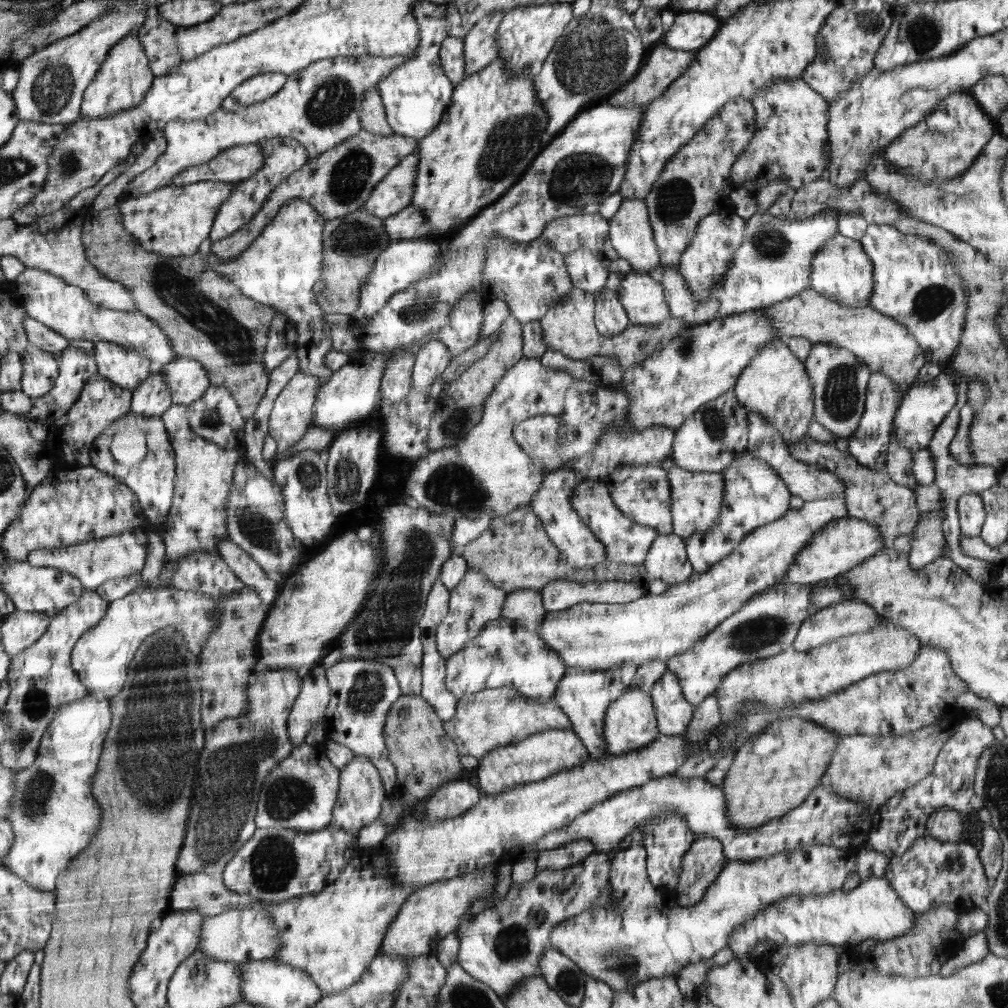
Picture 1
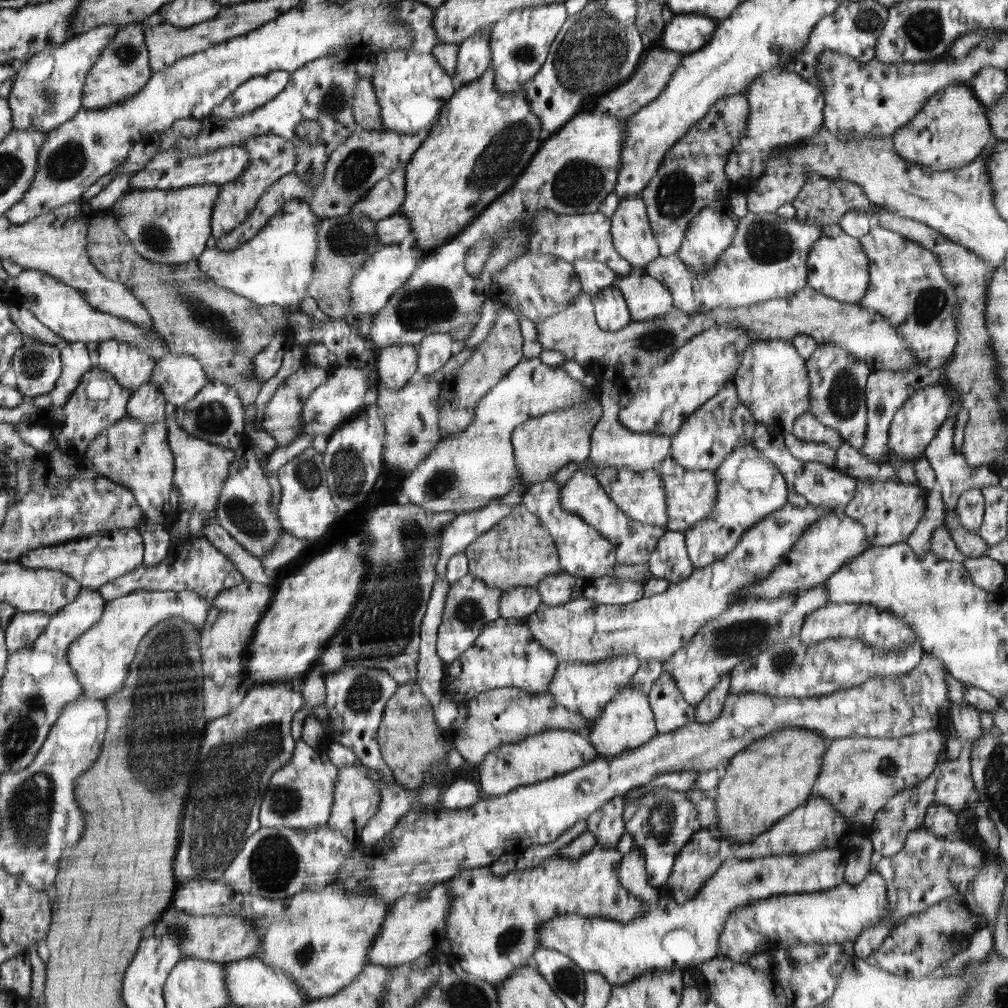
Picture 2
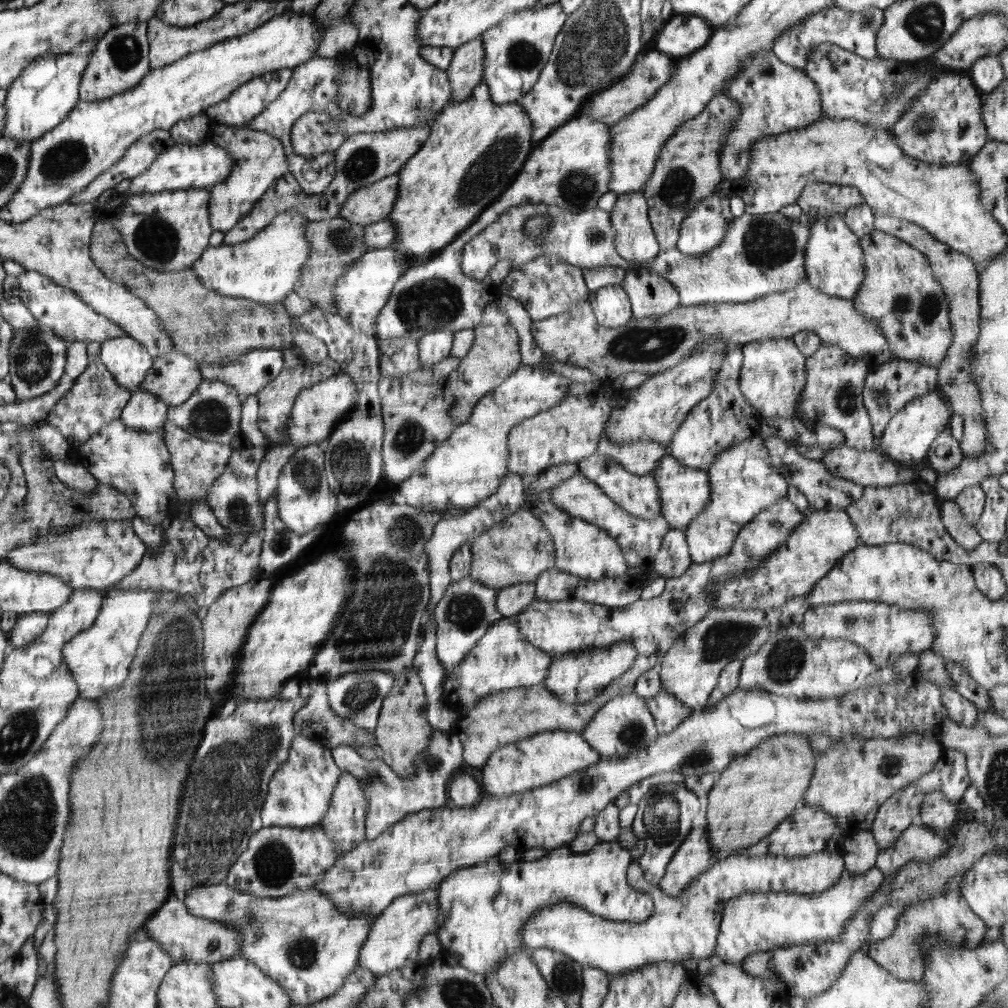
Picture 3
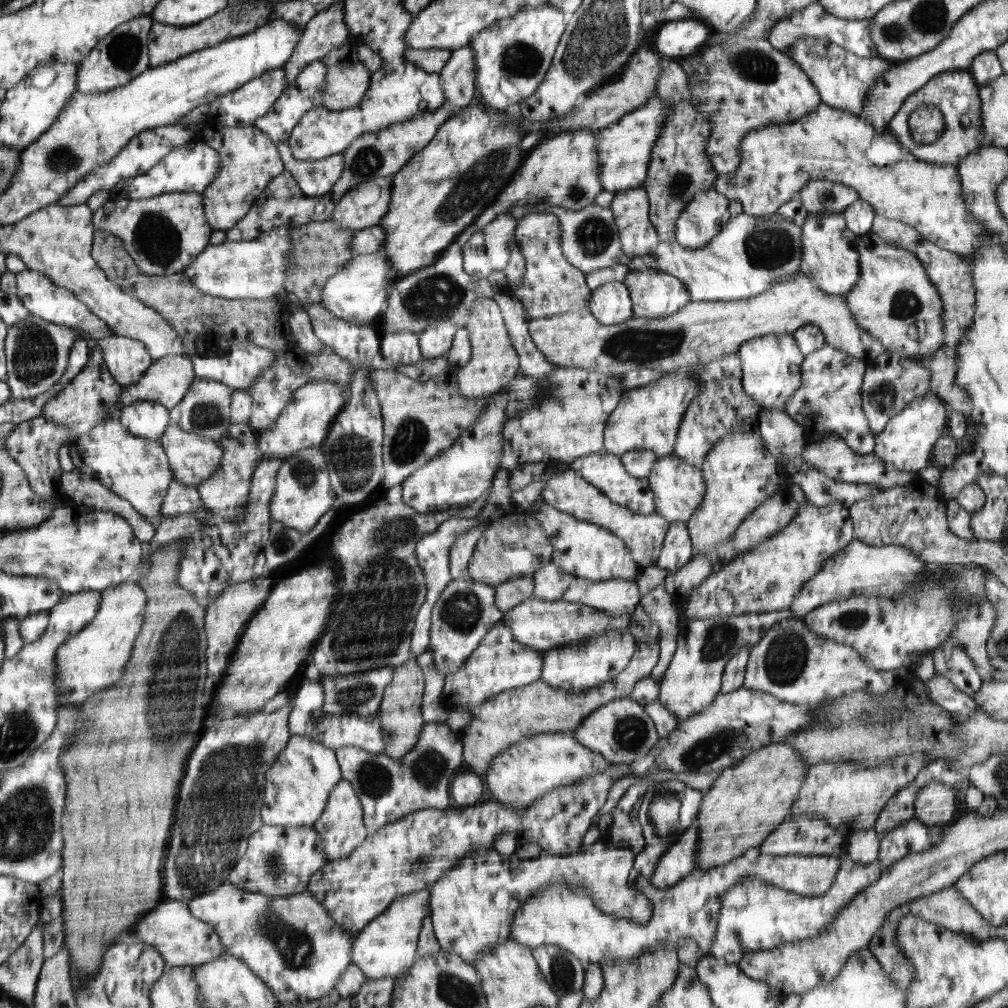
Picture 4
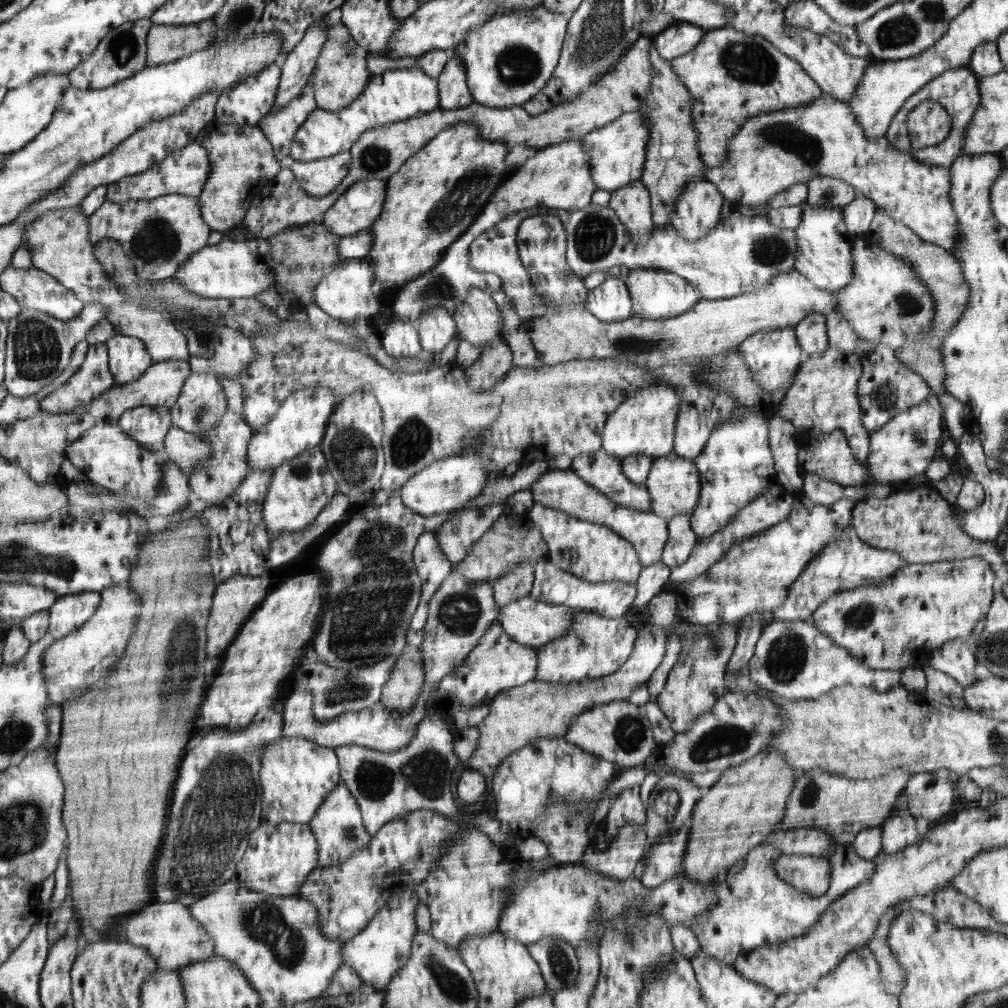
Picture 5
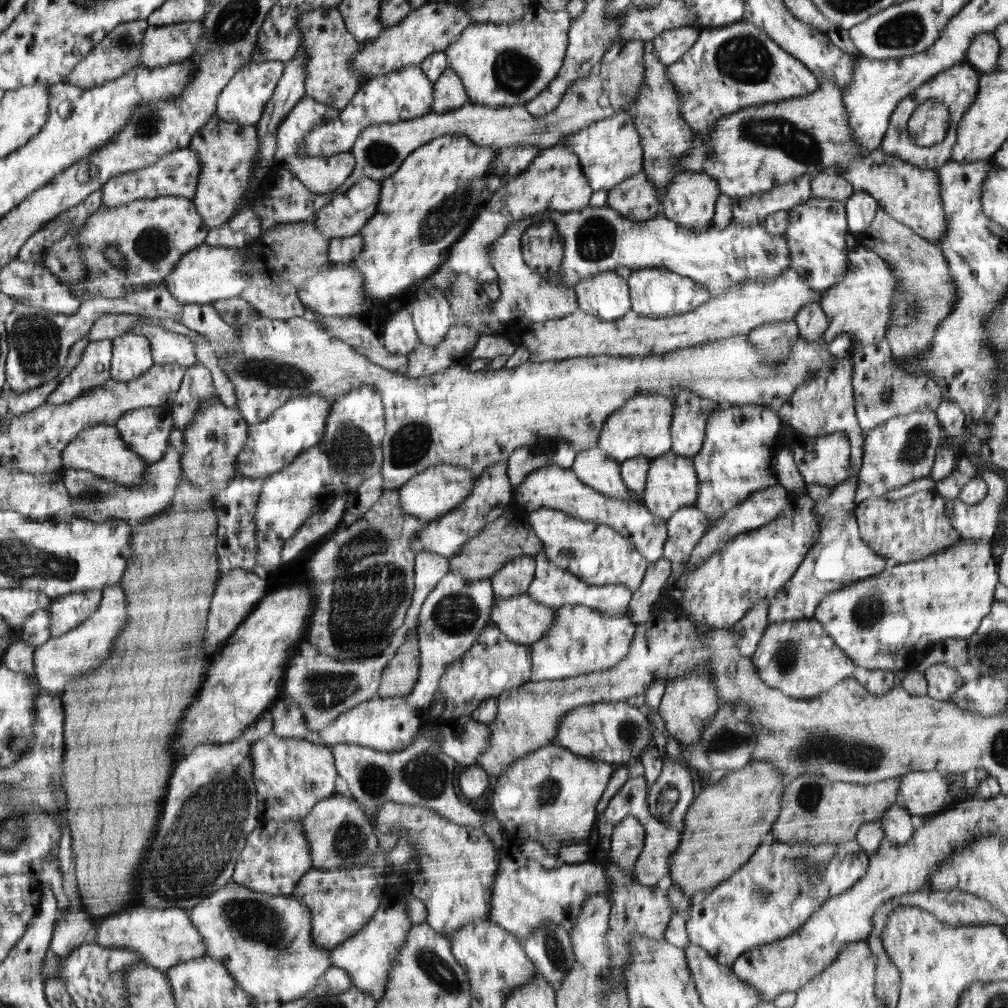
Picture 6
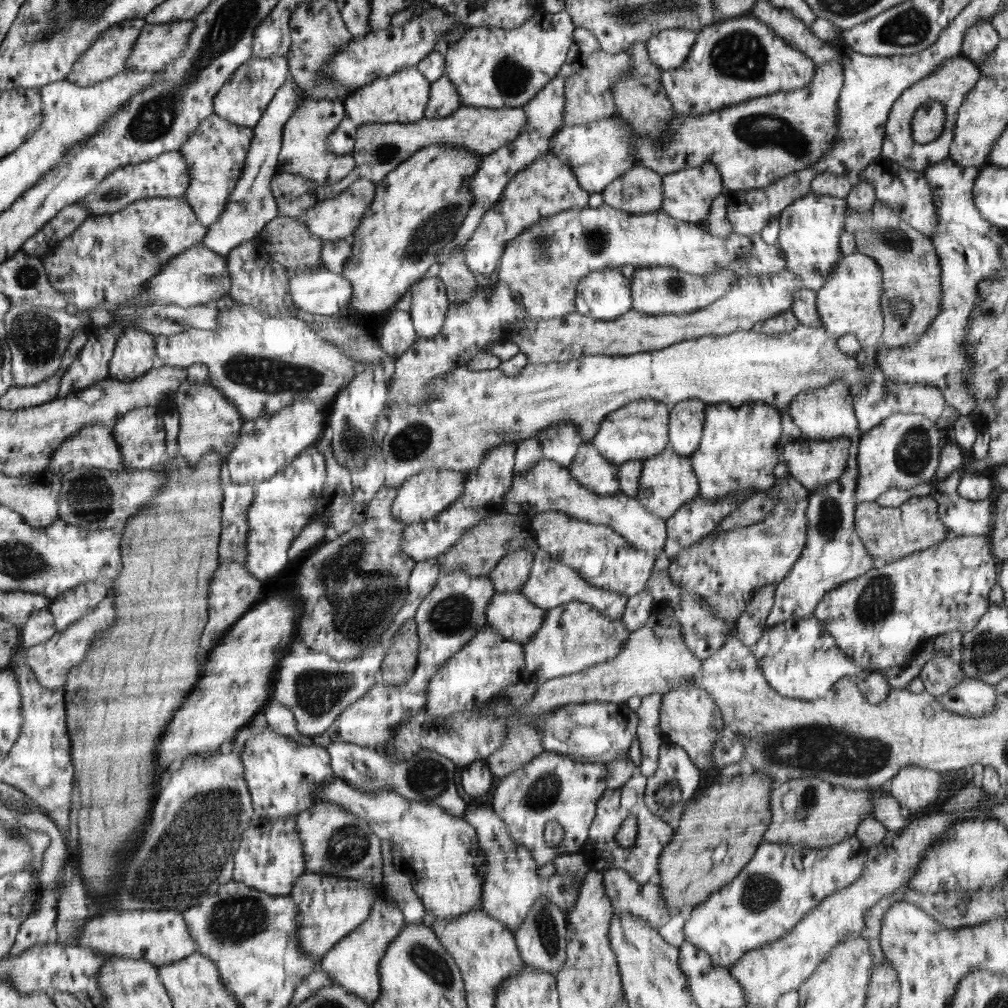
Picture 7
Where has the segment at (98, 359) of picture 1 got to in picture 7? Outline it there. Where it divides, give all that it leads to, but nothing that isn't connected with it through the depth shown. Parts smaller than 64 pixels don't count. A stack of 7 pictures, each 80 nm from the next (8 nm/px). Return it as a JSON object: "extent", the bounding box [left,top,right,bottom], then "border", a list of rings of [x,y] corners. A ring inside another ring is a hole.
{"extent":[108,328,155,381],"border":[[[127,328],[120,334],[112,350],[112,358],[108,364],[109,378],[130,381],[141,377],[153,364],[155,346],[151,334],[145,334],[137,328]]]}

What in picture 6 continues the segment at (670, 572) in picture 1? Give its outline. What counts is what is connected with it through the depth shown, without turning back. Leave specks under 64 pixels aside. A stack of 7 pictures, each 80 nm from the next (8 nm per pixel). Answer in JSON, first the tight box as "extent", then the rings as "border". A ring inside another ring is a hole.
{"extent":[662,504,709,572],"border":[[[694,504],[676,510],[666,521],[666,539],[662,556],[676,572],[686,562],[701,535],[709,528],[708,518]]]}

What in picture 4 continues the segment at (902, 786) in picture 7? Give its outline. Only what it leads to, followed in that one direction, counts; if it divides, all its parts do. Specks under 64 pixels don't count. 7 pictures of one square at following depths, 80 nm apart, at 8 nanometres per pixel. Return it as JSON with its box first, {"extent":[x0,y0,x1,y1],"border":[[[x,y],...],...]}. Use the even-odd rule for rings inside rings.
{"extent":[913,780,955,826],"border":[[[938,780],[923,783],[921,790],[915,793],[913,818],[926,826],[947,825],[953,818],[953,812],[955,812],[954,791]]]}

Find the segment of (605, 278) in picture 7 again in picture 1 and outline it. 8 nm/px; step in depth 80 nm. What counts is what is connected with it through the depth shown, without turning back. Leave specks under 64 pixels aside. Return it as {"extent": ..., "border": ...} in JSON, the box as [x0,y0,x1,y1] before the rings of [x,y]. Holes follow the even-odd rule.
{"extent":[594,289,629,337],"border":[[[601,289],[594,299],[594,326],[603,337],[611,337],[628,331],[629,323],[617,295]]]}

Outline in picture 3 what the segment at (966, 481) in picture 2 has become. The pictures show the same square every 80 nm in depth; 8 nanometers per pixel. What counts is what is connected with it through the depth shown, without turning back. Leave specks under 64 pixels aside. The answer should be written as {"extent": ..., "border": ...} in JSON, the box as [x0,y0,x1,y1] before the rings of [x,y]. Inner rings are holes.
{"extent":[925,428,963,475],"border":[[[947,428],[943,429],[929,445],[925,464],[933,469],[937,475],[947,474],[957,468],[963,454],[958,442],[951,438]]]}

